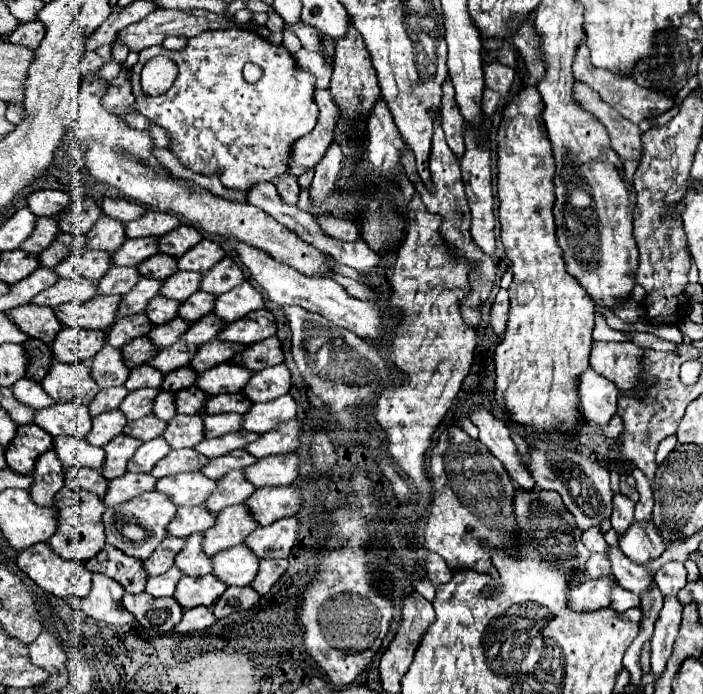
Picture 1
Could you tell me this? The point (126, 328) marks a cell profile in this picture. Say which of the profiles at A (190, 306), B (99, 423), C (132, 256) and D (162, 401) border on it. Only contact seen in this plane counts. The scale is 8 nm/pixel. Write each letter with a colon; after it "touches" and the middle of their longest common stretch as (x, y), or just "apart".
A: apart
B: apart
C: apart
D: apart

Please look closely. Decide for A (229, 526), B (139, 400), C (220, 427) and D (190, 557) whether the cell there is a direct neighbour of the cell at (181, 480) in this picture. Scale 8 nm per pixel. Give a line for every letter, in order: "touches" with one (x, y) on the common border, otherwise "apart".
A: apart
B: apart
C: apart
D: apart

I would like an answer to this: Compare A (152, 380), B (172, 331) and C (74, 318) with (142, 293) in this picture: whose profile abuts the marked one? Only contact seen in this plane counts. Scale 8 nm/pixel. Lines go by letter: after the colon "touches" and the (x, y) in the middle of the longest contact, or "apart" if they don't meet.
A: apart
B: apart
C: touches (119, 305)

